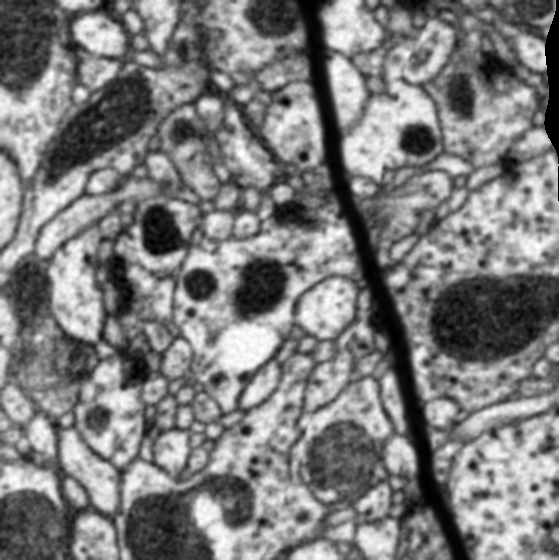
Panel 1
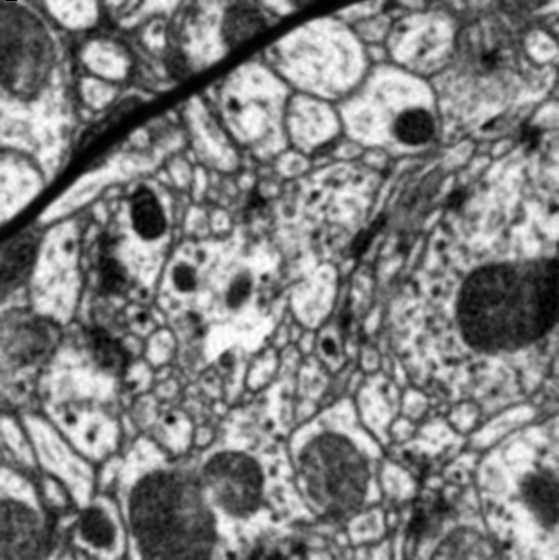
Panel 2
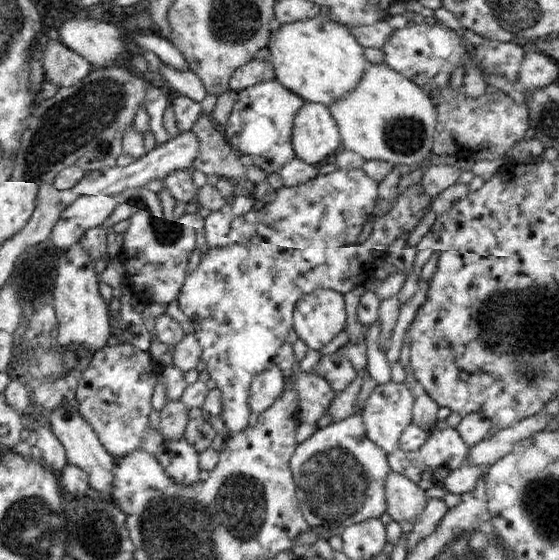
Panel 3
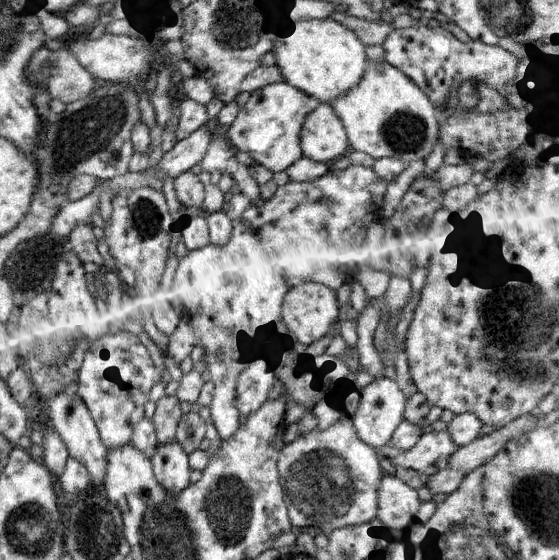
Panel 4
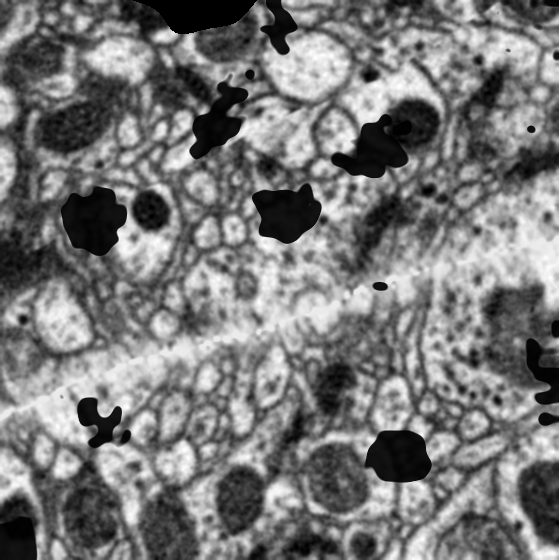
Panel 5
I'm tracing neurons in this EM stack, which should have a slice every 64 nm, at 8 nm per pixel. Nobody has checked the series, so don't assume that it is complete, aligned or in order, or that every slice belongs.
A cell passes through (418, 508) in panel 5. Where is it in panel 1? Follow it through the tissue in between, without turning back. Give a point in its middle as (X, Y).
(403, 460)

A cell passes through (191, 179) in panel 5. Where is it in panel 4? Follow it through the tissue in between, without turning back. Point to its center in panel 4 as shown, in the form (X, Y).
(190, 192)

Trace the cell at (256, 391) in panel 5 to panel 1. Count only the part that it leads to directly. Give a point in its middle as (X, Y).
(261, 386)

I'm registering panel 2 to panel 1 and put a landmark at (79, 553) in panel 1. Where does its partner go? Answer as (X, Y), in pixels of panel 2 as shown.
(85, 541)

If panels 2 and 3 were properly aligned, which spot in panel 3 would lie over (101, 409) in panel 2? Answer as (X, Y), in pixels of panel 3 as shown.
(136, 414)

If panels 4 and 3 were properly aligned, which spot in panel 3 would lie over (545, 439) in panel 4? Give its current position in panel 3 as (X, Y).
(551, 442)

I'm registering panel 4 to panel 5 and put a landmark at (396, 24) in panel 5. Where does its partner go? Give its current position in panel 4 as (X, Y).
(399, 20)

